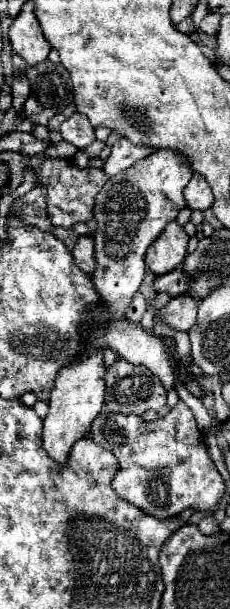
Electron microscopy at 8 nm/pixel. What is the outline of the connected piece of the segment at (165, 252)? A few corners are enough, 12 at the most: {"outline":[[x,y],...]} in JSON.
{"outline":[[170,222],[146,252],[156,276],[178,268],[190,236]]}

